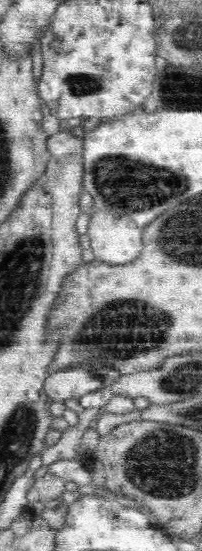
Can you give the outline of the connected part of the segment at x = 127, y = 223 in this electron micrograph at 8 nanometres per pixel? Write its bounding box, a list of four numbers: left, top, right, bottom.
[87,210,143,265]

